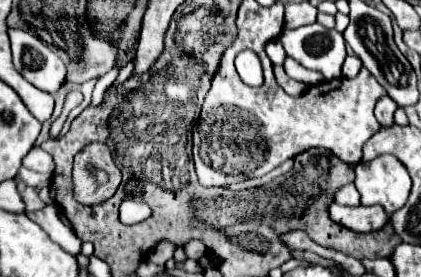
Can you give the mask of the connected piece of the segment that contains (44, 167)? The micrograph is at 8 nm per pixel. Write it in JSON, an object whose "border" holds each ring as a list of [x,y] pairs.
{"border":[[[34,147],[26,157],[24,157],[24,167],[32,169],[32,171],[40,171],[40,173],[52,173],[54,171],[54,161],[52,157],[42,151],[40,147]]]}

